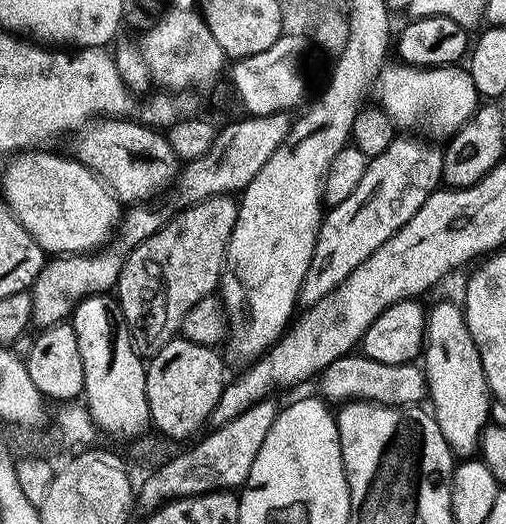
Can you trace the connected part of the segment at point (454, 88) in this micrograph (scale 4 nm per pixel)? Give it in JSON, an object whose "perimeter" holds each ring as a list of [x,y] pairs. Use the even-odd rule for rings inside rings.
{"perimeter":[[[408,61],[390,62],[379,73],[375,84],[375,99],[398,128],[406,127],[404,130],[409,133],[422,131],[430,135],[428,138],[433,141],[445,141],[456,135],[479,108],[477,86],[468,70],[457,65],[422,67]]]}

